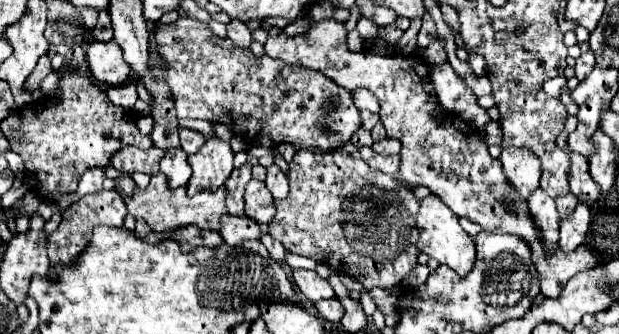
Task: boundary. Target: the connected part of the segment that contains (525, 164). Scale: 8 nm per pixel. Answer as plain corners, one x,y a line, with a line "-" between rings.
505,148
499,156
499,162
503,164
503,174
507,182
515,192
519,192
523,200
527,200
539,188
539,158
535,158
535,154
531,154
529,150

